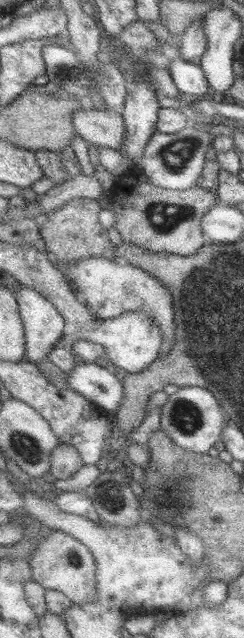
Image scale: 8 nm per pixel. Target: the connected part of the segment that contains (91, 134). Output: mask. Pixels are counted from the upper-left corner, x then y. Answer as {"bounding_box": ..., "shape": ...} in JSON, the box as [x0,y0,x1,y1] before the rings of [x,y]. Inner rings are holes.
{"bounding_box":[75,108,127,148],"shape":[[[82,108],[75,113],[77,133],[90,145],[123,148],[127,138],[127,123],[121,110],[87,110]]]}

